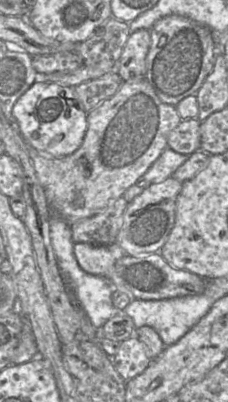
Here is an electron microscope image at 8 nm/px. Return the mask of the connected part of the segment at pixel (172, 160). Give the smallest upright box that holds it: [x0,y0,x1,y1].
[123,147,189,202]

